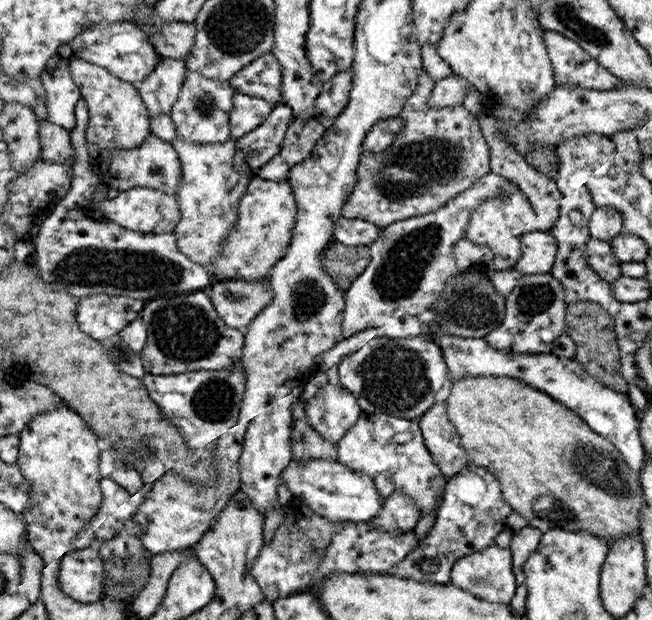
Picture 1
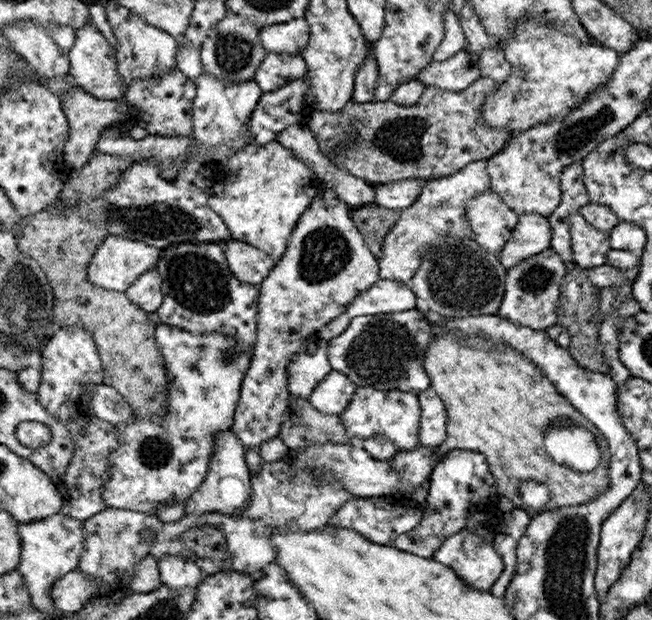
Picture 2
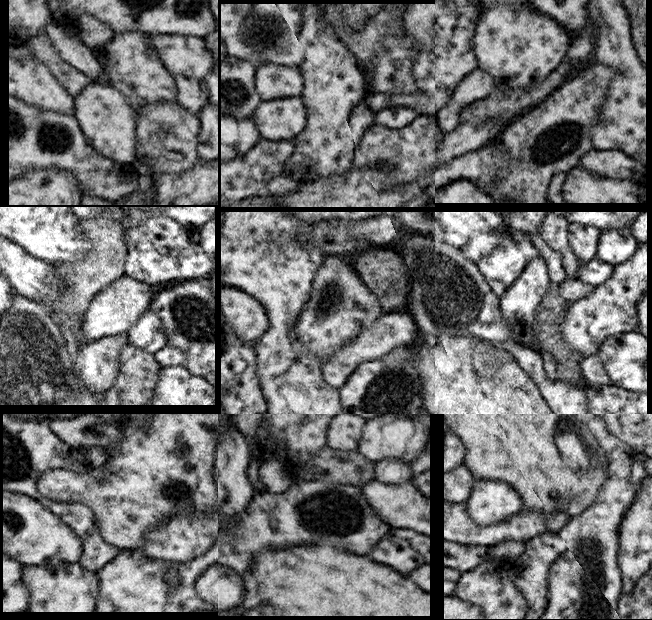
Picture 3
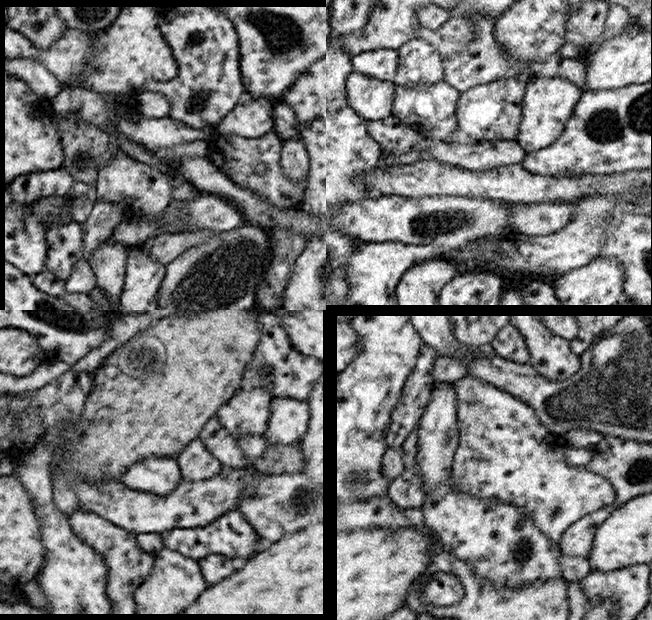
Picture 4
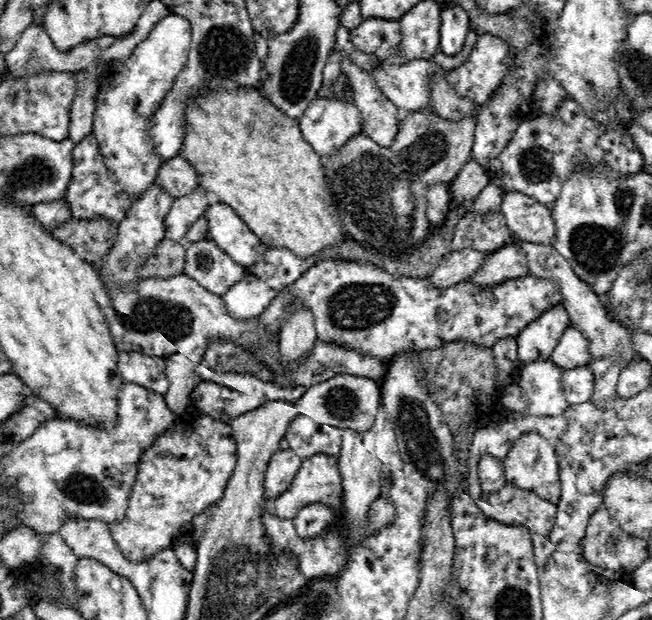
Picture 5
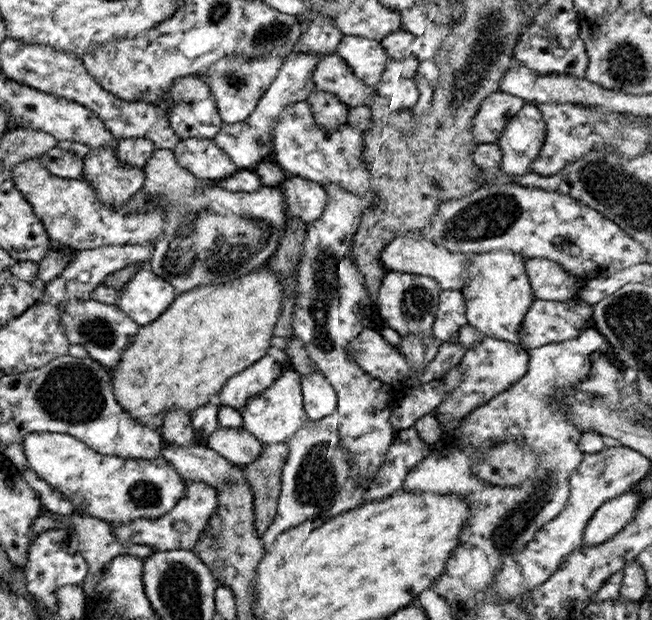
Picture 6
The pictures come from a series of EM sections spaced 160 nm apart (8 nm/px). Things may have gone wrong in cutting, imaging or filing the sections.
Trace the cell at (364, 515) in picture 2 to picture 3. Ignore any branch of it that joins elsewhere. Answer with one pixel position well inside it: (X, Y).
(404, 550)

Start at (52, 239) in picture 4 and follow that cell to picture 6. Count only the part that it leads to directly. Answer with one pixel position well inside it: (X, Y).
(58, 255)

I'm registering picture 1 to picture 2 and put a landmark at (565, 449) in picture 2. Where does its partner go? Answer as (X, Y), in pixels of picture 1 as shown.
(579, 464)

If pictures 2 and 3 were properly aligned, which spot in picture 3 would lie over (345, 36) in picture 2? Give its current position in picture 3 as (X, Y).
(328, 64)

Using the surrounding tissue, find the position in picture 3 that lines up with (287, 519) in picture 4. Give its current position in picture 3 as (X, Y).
(361, 529)

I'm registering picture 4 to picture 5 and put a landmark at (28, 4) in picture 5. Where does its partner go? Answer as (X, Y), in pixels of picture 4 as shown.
(8, 593)

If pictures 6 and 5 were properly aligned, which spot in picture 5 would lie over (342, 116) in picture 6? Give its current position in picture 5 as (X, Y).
(514, 316)

